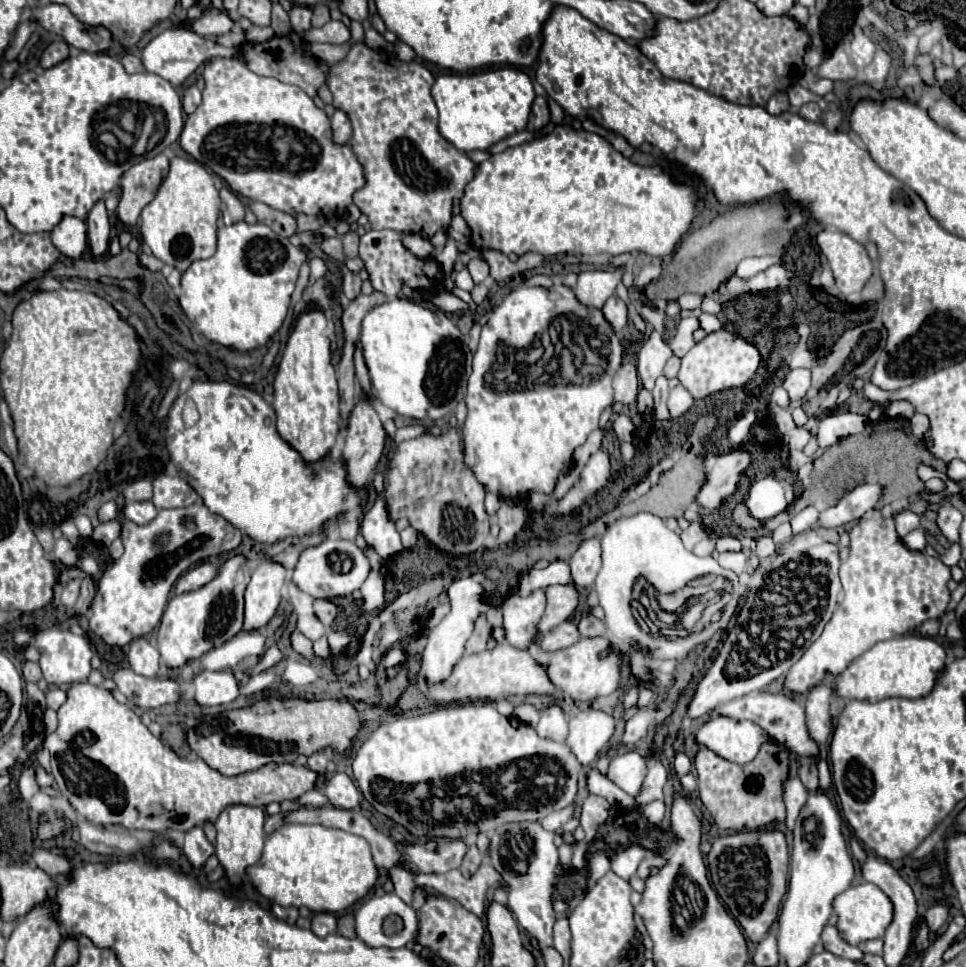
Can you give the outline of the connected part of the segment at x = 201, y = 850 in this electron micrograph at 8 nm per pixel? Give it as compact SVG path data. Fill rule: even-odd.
M193 827L191 831L185 833L185 843L183 843L183 855L187 857L187 861L195 867L201 869L205 865L205 861L209 859L209 855L213 855L213 845L207 841L205 833L201 827Z

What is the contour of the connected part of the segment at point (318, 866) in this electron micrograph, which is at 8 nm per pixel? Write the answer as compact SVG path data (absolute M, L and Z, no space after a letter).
M285 823L283 827L279 827L271 835L267 835L263 855L257 865L247 867L247 877L251 877L251 883L263 897L271 899L277 905L309 907L315 913L317 911L341 913L369 893L369 889L377 881L377 867L371 859L369 843L359 835L351 835L351 833L339 831L339 829L329 829L323 825Z

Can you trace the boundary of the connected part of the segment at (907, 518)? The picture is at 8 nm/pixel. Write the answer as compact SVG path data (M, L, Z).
M899 511L895 515L895 525L897 525L897 533L899 537L905 537L909 531L919 527L919 517L911 511Z

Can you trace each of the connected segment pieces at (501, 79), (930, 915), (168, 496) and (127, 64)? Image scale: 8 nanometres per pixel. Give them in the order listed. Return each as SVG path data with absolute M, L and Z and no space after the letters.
M511 67L483 73L441 75L433 85L439 109L439 133L461 153L489 149L501 139L527 127L535 91L531 79Z
M933 905L933 907L925 913L925 921L927 921L929 931L939 929L941 925L947 923L947 907L943 907L943 905Z
M161 475L153 481L153 505L157 509L189 507L197 499L199 499L199 495L185 479Z
M133 53L123 55L123 57L121 57L121 63L123 63L123 67L125 67L127 73L141 73L141 71L143 71L141 59L139 59L137 55L133 55Z

